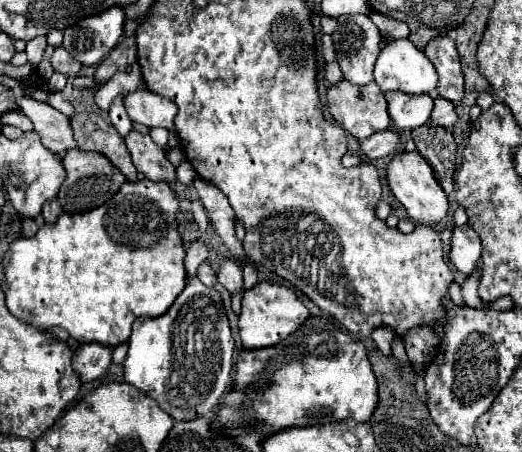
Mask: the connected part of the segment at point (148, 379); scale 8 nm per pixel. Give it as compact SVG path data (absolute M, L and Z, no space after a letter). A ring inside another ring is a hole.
M189 277L187 287L165 315L135 319L125 359L125 381L157 401L175 421L207 417L229 387L233 351L235 341L219 291Z

